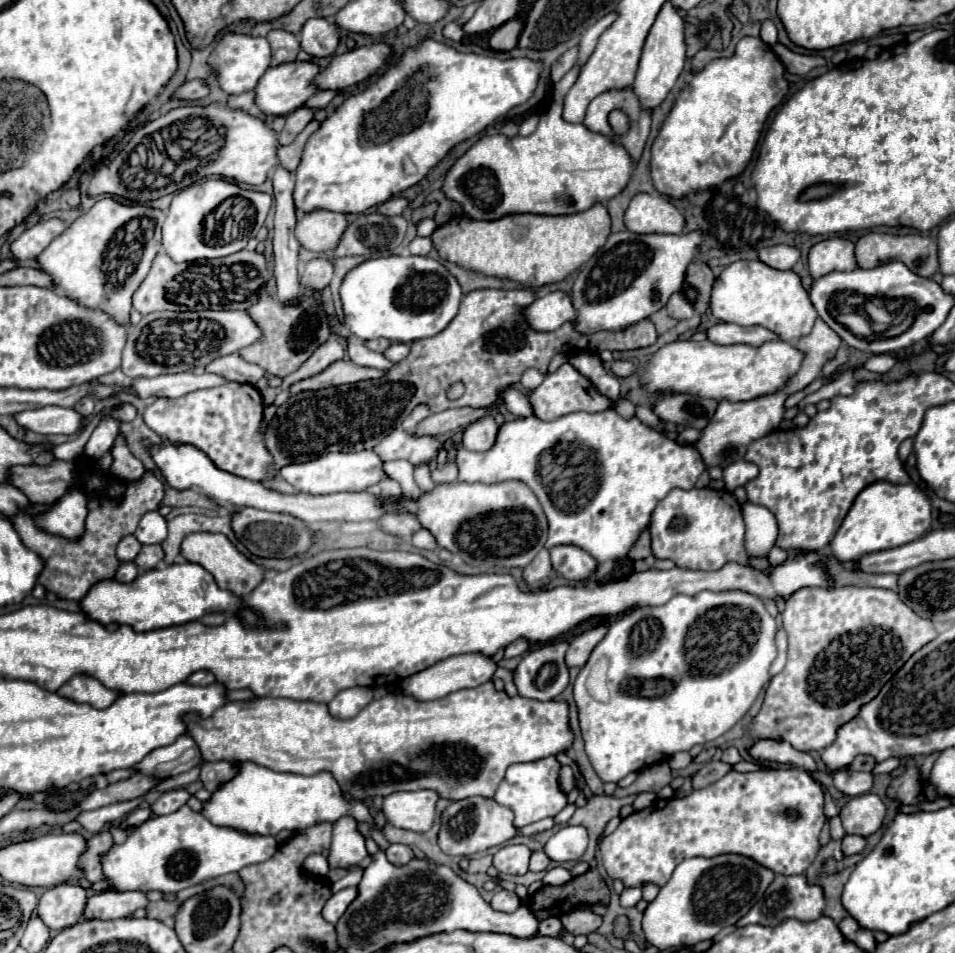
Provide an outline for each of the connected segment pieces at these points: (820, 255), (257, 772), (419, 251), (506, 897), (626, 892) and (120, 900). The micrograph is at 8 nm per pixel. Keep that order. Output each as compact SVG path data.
M831 237L815 243L809 249L811 277L827 275L831 271L853 271L857 267L853 257L853 243L843 237Z
M241 761L235 765L237 773L229 781L219 783L217 791L213 791L211 799L203 803L203 815L219 827L237 829L247 835L277 835L283 829L301 831L317 821L337 821L345 815L355 817L357 821L371 821L371 815L365 803L351 803L343 797L339 785L331 775L295 775L295 773L279 773L267 767L259 767L251 761Z
M415 237L409 245L411 255L427 255L433 249L433 243L429 237Z
M499 889L491 899L491 907L495 907L497 911L505 911L505 913L515 911L519 905L521 901L515 895L515 891L507 891L507 889Z
M625 887L621 893L621 905L623 907L633 907L641 899L641 887Z
M101 891L89 897L85 919L111 921L131 917L139 907L147 907L147 895L141 891Z

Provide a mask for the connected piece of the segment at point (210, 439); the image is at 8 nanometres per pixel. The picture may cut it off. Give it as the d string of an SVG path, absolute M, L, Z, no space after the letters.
M227 383L227 387L199 389L179 399L157 399L143 417L147 427L163 441L199 447L221 471L251 481L273 481L279 477L261 429L263 399L253 385Z

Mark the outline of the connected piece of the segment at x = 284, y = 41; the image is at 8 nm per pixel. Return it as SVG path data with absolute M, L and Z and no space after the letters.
M275 29L275 31L271 31L271 33L267 35L267 41L269 41L273 53L279 51L279 49L287 49L287 51L289 51L287 61L295 61L297 53L301 51L299 37L293 35L293 33L289 33L289 31L283 31L283 29Z

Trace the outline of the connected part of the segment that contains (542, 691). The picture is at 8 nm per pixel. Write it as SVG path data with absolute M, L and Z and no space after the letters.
M551 643L527 653L513 671L513 683L521 697L551 701L569 683L569 671L563 661L567 643Z

